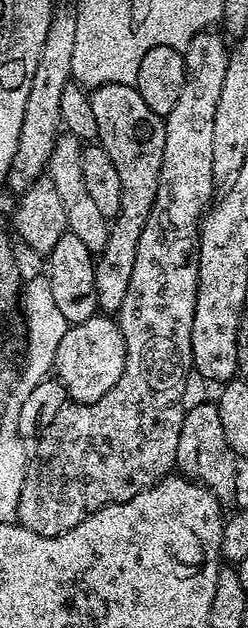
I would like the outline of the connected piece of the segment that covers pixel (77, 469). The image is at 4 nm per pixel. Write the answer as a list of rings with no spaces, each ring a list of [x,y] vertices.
[[[206,29],[200,31],[183,48],[185,57],[183,93],[179,96],[179,102],[175,104],[175,109],[171,109],[171,113],[164,116],[166,145],[163,146],[162,168],[159,169],[158,189],[156,190],[154,204],[151,205],[150,216],[147,217],[147,223],[143,225],[143,231],[139,236],[138,252],[135,254],[135,267],[132,270],[131,283],[127,288],[127,293],[124,294],[122,307],[115,314],[119,329],[123,333],[123,341],[125,342],[123,377],[119,377],[119,381],[115,381],[115,385],[111,389],[107,389],[107,393],[103,393],[103,397],[99,397],[99,401],[94,403],[66,402],[65,407],[59,409],[59,413],[45,426],[36,440],[35,446],[37,446],[37,451],[35,447],[29,460],[27,477],[23,477],[23,493],[19,497],[19,509],[17,510],[16,517],[16,522],[27,529],[31,529],[31,533],[39,533],[43,537],[55,537],[56,535],[67,533],[67,529],[75,529],[75,525],[79,525],[79,521],[87,521],[87,517],[91,517],[91,513],[95,513],[112,503],[131,501],[131,497],[135,497],[135,493],[143,493],[143,489],[155,485],[160,479],[166,478],[174,470],[177,462],[177,450],[179,449],[179,429],[183,425],[183,417],[187,410],[186,404],[181,404],[185,399],[185,378],[191,375],[193,371],[193,353],[195,350],[193,318],[197,312],[197,278],[199,277],[197,262],[199,261],[201,229],[205,212],[214,198],[213,186],[215,186],[215,180],[213,178],[211,141],[215,138],[215,109],[219,109],[219,97],[223,94],[223,81],[227,78],[227,65],[229,64],[229,56],[231,54],[231,47],[228,47],[228,45],[230,46],[224,34],[218,33],[216,35],[213,29]]]

